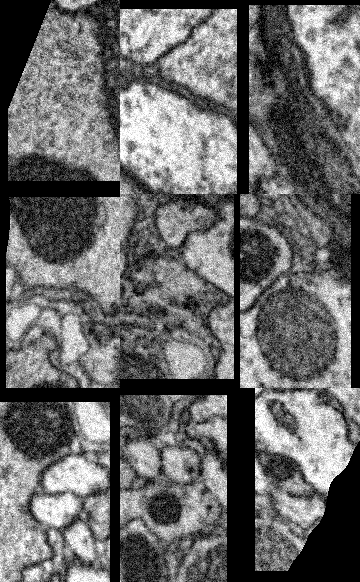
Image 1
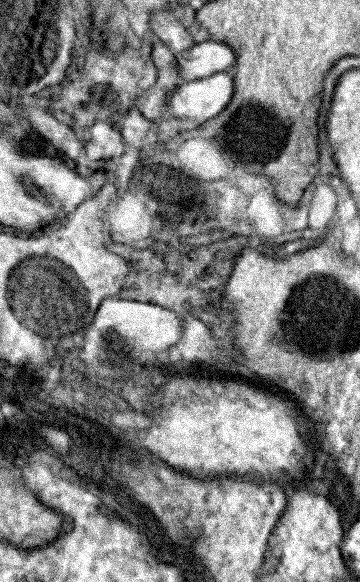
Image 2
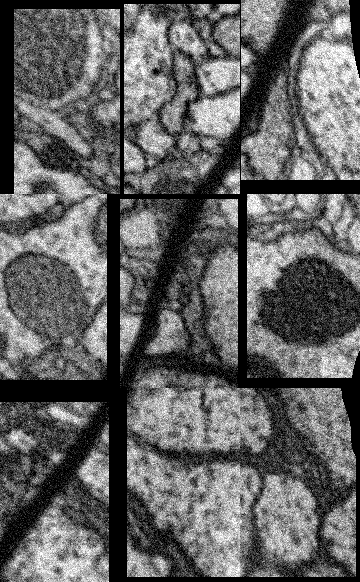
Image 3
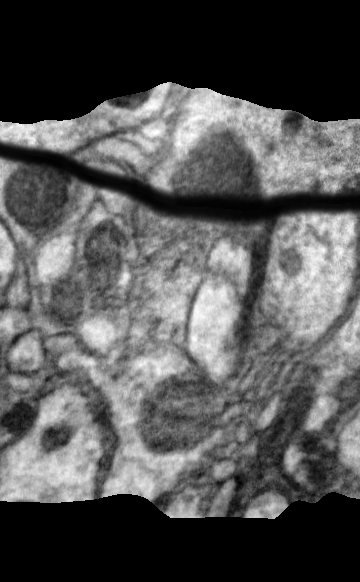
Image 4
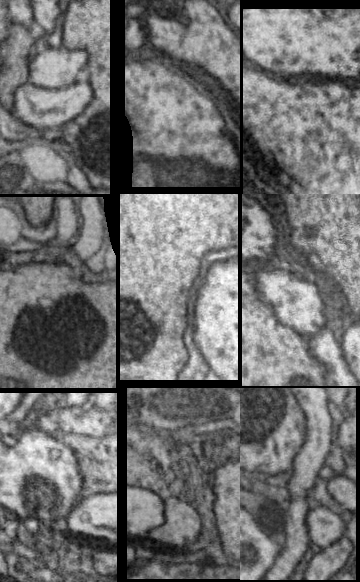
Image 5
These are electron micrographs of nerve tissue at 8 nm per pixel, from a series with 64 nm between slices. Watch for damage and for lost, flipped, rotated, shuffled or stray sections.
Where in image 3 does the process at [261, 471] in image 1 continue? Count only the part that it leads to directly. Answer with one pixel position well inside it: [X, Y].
[55, 125]

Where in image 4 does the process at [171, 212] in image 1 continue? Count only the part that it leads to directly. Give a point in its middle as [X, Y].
[231, 254]

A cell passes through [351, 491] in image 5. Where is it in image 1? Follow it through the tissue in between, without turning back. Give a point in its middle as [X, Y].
[143, 456]

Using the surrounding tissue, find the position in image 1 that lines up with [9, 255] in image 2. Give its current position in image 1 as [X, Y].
[316, 387]

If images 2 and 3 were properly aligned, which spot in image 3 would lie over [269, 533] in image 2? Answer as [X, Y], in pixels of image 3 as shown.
[247, 518]

